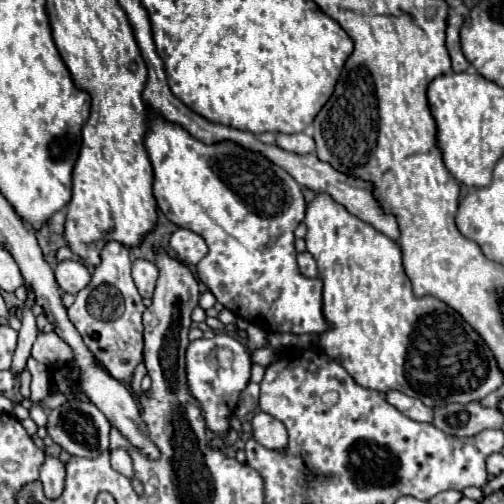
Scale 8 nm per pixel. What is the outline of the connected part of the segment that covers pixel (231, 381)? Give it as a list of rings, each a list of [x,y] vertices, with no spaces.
[[[216,334],[214,338],[206,340],[194,340],[186,348],[186,380],[188,390],[192,396],[200,402],[200,408],[204,412],[206,428],[214,434],[224,434],[230,430],[228,418],[232,416],[240,392],[246,388],[250,380],[250,366],[252,360],[248,358],[246,348],[236,342],[236,338]]]

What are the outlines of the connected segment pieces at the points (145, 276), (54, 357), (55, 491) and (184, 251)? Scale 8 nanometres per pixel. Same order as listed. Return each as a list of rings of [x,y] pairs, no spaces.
[[[136,260],[132,264],[132,278],[134,278],[134,284],[136,284],[140,296],[150,298],[154,292],[156,278],[158,278],[158,268],[148,260]]]
[[[48,332],[48,334],[38,334],[36,342],[34,342],[34,360],[38,360],[40,364],[52,364],[52,362],[70,362],[72,360],[72,348],[68,348],[68,344],[64,344],[64,340],[60,340],[60,336],[56,336],[56,332]]]
[[[48,456],[42,470],[40,470],[40,482],[44,486],[44,494],[50,500],[60,498],[64,492],[64,478],[66,478],[66,468],[58,458]]]
[[[178,228],[172,234],[170,246],[184,264],[198,264],[208,252],[204,238],[192,230],[186,230],[186,228]]]

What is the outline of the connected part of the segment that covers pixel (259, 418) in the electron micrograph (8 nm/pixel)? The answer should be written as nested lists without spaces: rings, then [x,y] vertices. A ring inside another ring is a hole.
[[[258,412],[252,418],[252,434],[258,444],[262,444],[268,450],[278,450],[284,452],[288,444],[288,434],[284,430],[284,424],[276,418],[272,418],[266,412]]]

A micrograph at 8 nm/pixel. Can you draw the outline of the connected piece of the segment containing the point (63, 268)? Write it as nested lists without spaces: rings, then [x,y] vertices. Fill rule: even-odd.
[[[62,260],[58,262],[56,270],[56,282],[64,292],[70,294],[78,294],[82,288],[88,286],[90,282],[90,270],[86,264],[82,264],[80,260]]]

